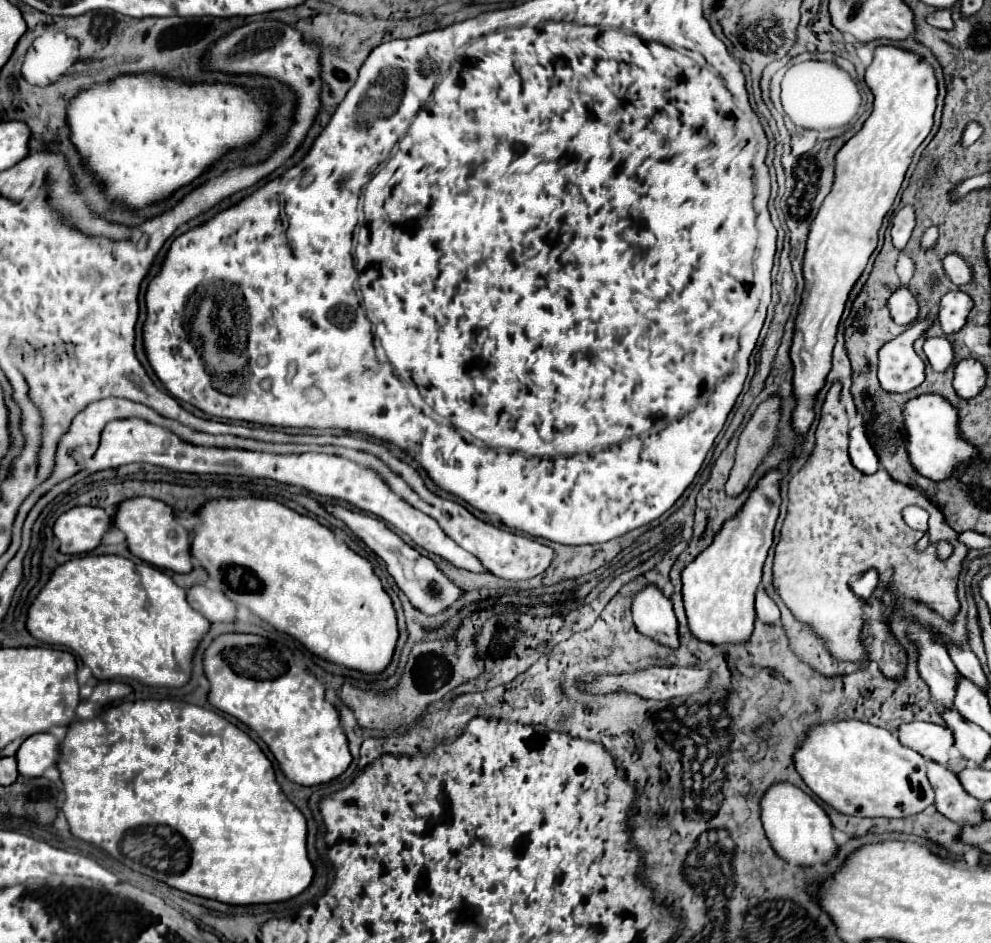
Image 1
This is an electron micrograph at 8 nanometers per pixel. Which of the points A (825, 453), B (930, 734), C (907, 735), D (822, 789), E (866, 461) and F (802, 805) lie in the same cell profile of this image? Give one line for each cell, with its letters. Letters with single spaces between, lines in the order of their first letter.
A
B C
D
E
F

